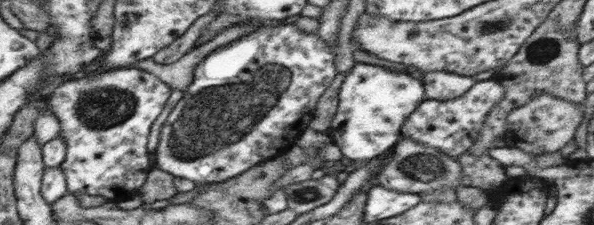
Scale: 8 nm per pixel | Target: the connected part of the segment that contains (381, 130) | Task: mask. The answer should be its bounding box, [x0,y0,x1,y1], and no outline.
[327,62,427,162]

